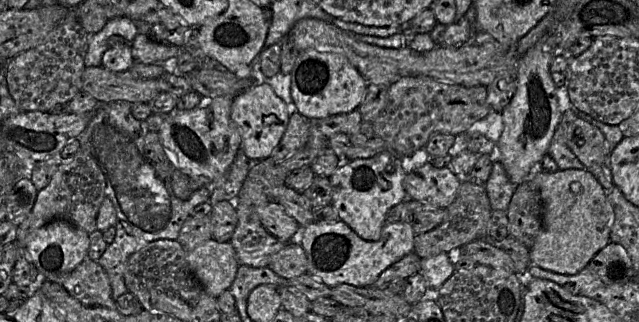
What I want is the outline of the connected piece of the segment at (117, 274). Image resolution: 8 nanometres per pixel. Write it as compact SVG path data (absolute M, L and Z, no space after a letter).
M127 101L99 103L88 126L78 137L81 148L89 152L103 172L105 194L116 210L115 239L97 261L109 277L114 301L129 292L124 280L129 257L157 240L178 241L180 230L193 209L209 200L207 187L194 191L187 200L175 196L169 176L160 176L146 158L144 140L148 130L145 121L134 118L131 107Z

